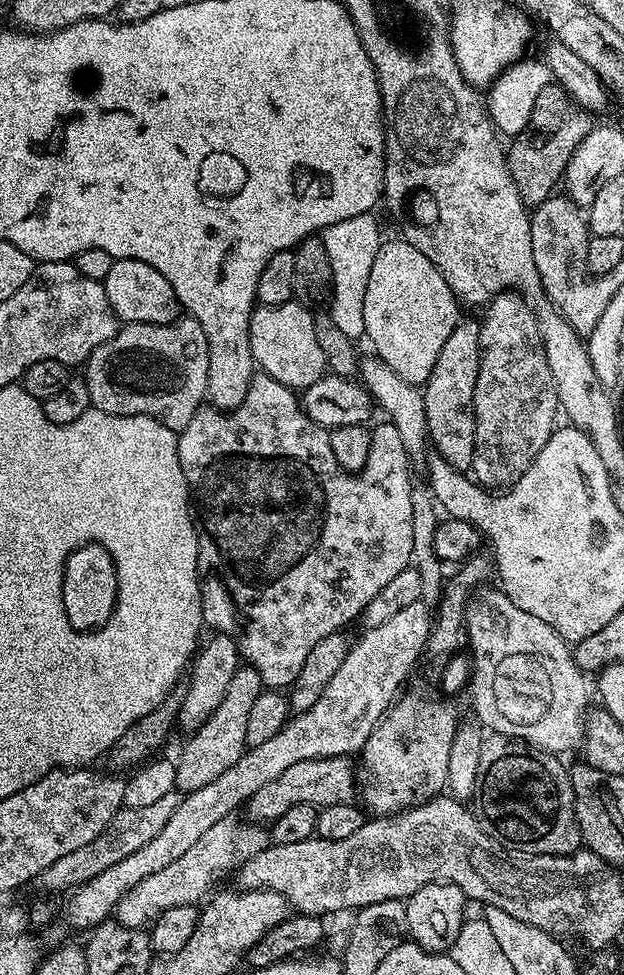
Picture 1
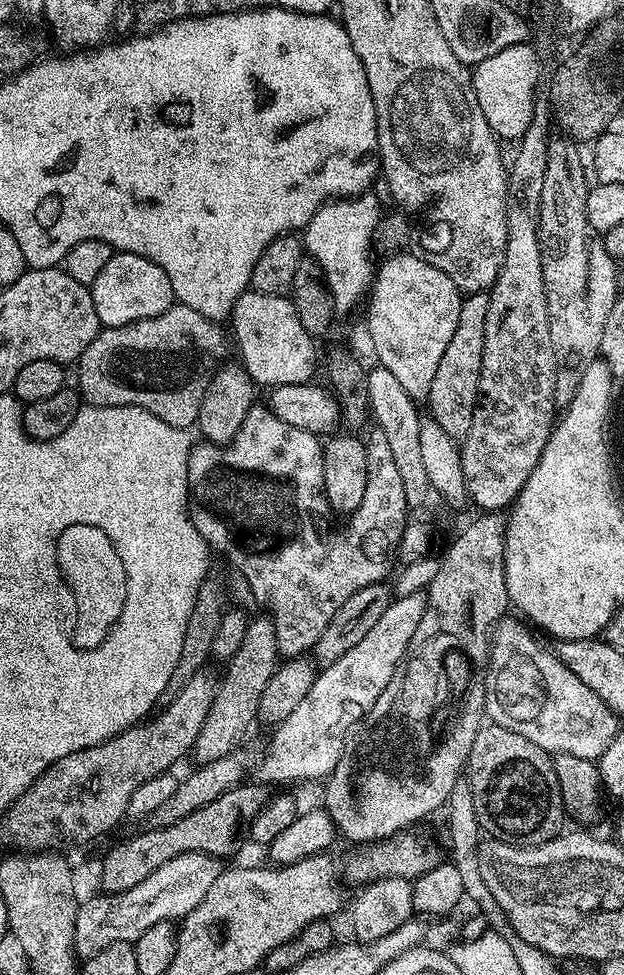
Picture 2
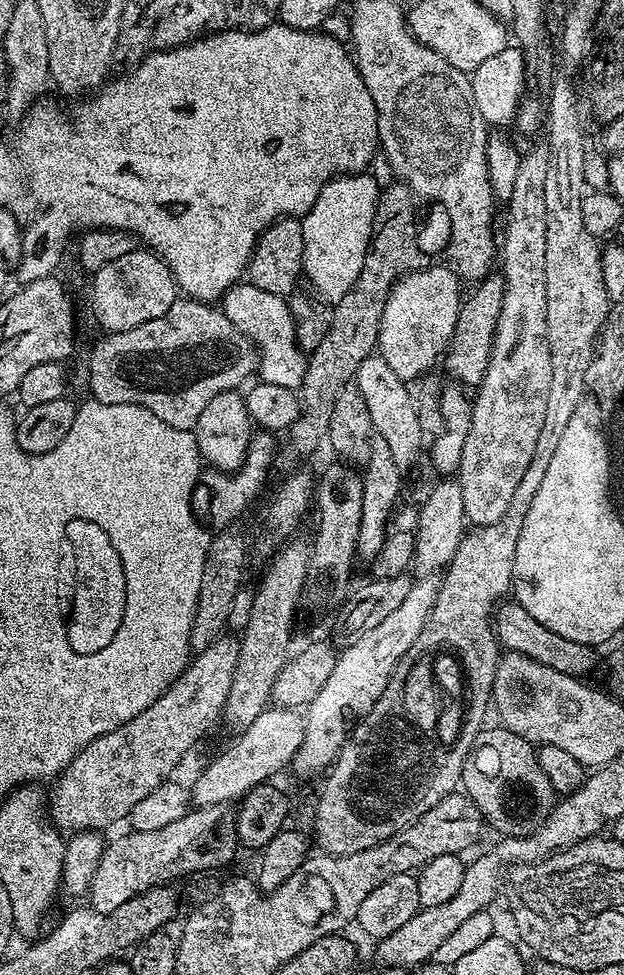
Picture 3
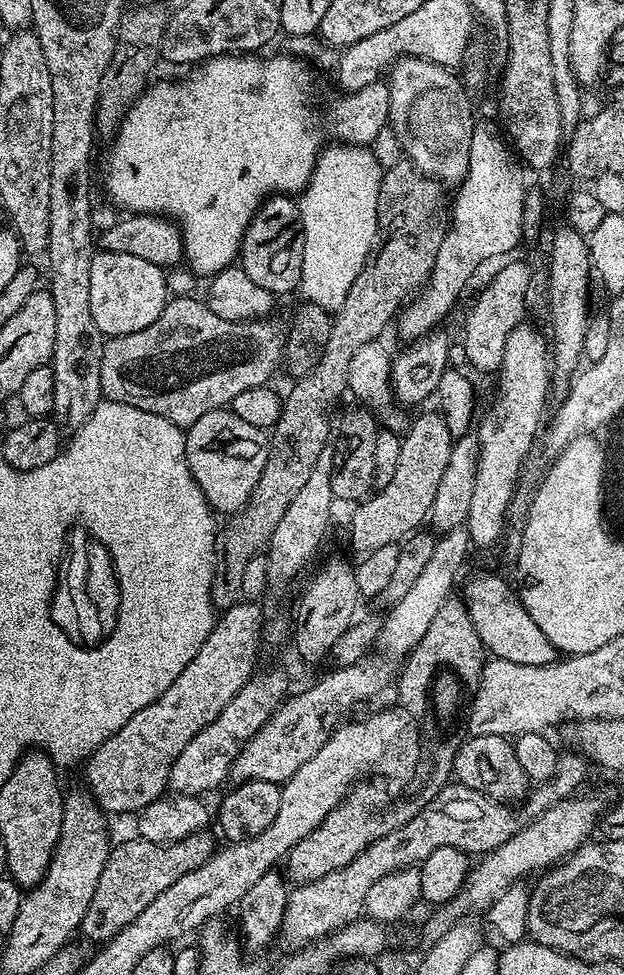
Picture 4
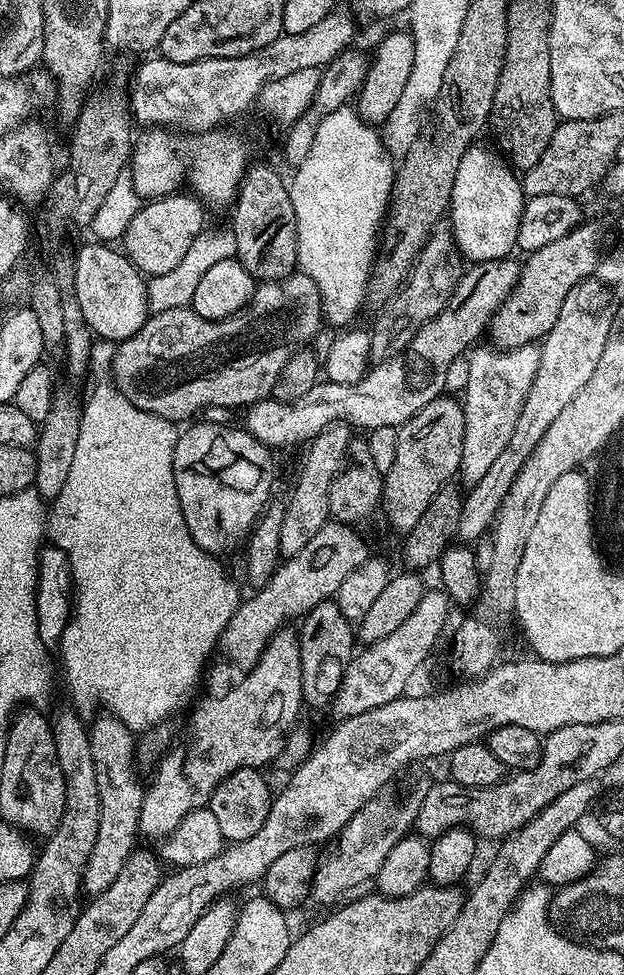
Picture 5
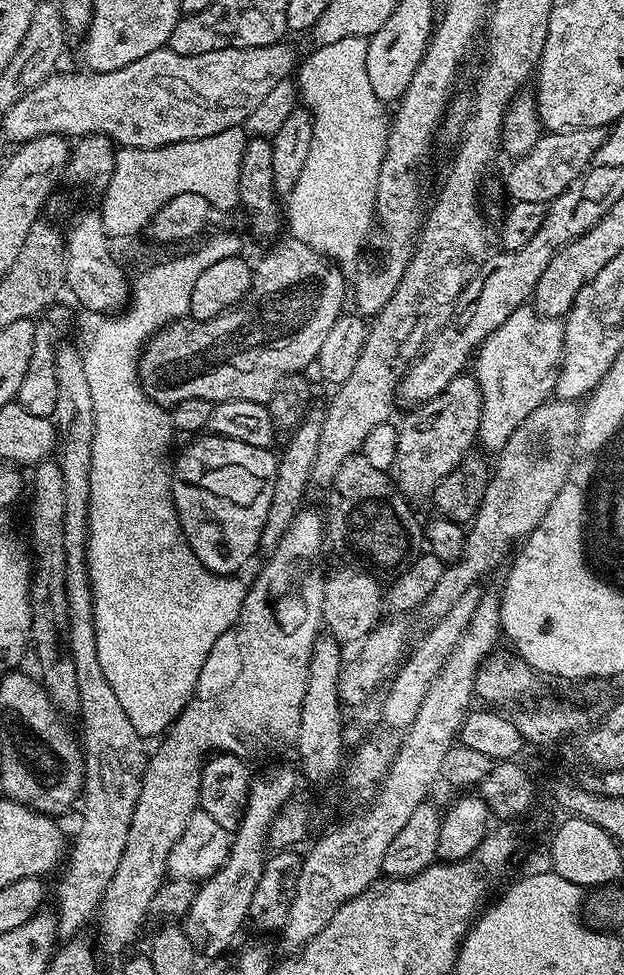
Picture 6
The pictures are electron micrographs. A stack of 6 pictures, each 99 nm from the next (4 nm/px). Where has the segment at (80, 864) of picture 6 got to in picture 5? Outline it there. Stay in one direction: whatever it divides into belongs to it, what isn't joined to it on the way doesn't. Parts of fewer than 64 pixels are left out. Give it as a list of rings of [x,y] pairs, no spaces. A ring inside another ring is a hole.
[[[103,714],[89,727],[89,740],[91,742],[91,757],[94,760],[95,777],[98,783],[99,822],[98,832],[95,836],[94,846],[90,858],[84,866],[81,889],[90,896],[100,893],[114,882],[118,872],[125,865],[125,860],[135,849],[133,836],[139,833],[140,814],[143,794],[143,785],[139,784],[133,766],[136,766],[136,740],[129,731],[128,725],[111,714]]]

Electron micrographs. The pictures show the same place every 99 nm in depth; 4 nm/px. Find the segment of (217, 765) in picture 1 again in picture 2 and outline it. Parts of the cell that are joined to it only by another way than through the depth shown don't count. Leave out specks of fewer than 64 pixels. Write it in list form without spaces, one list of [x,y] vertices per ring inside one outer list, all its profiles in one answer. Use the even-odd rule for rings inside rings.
[[[253,619],[249,623],[246,638],[242,638],[242,646],[238,646],[238,654],[227,661],[224,681],[215,689],[210,714],[206,714],[206,722],[202,722],[202,731],[196,739],[194,757],[197,765],[218,762],[220,758],[233,755],[237,751],[235,748],[247,738],[252,724],[257,723],[256,711],[262,690],[266,690],[266,682],[270,682],[278,667],[276,631],[271,619],[263,619]]]

